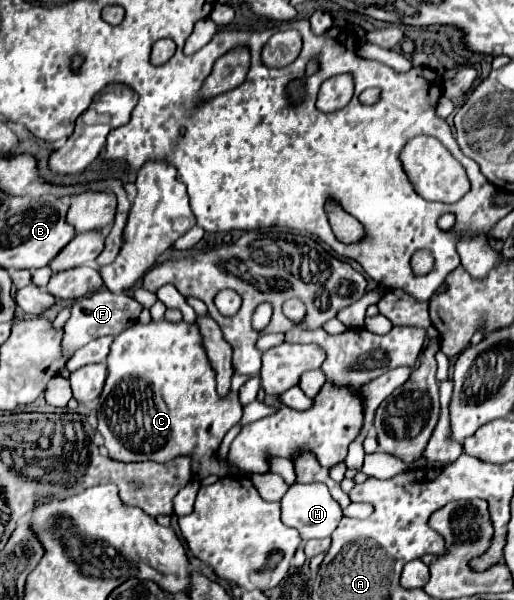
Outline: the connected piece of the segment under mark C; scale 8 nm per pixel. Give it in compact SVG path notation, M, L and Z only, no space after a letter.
M151 321L147 325L135 323L123 333L119 333L111 345L107 355L107 379L103 391L97 399L97 431L105 439L107 455L115 461L157 461L167 463L183 453L191 453L195 457L195 475L197 479L205 479L207 475L237 475L227 461L219 461L215 465L215 449L219 449L225 433L241 419L243 407L235 393L227 397L217 397L215 391L215 371L207 361L205 351L201 349L199 329L185 321Z

